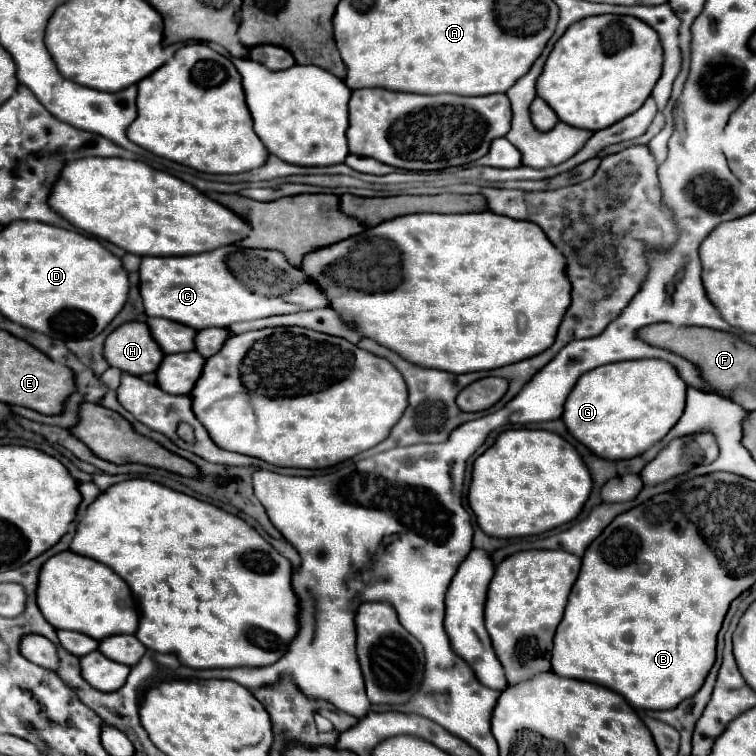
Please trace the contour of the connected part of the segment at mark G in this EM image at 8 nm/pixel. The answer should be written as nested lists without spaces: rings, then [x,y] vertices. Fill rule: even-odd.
[[[629,360],[605,364],[585,372],[585,376],[577,380],[573,392],[565,402],[563,422],[569,434],[595,456],[611,462],[629,460],[647,452],[677,424],[685,408],[685,390],[687,384],[677,376],[677,370],[665,360]]]

